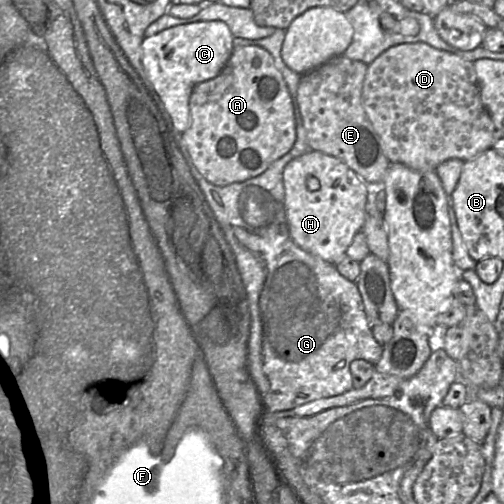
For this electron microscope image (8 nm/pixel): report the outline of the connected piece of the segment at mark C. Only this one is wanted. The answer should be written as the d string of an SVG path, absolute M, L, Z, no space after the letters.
M222 21L174 26L143 39L143 66L148 91L175 131L183 133L189 127L189 101L194 88L222 71L234 51L233 40L229 27Z

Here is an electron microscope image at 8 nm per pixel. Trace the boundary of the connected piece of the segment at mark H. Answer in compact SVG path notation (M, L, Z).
M308 151L291 160L283 171L289 233L303 250L337 264L365 221L367 183L336 157Z

